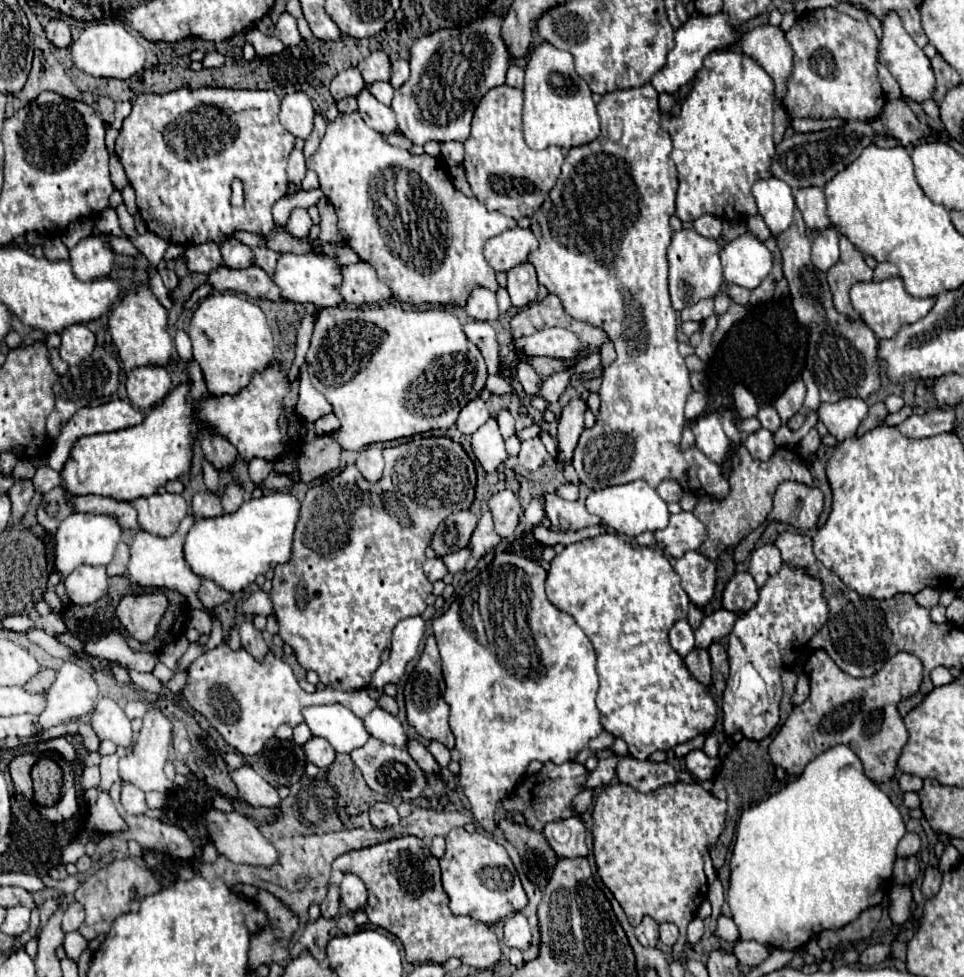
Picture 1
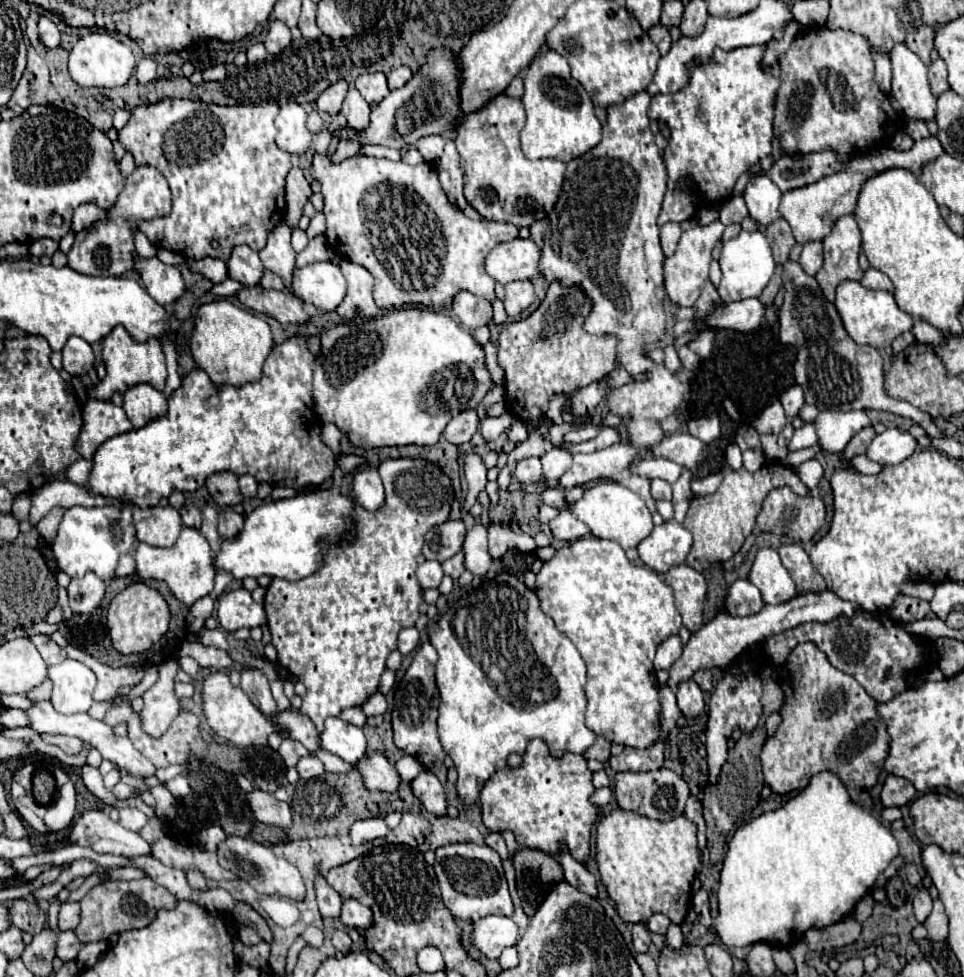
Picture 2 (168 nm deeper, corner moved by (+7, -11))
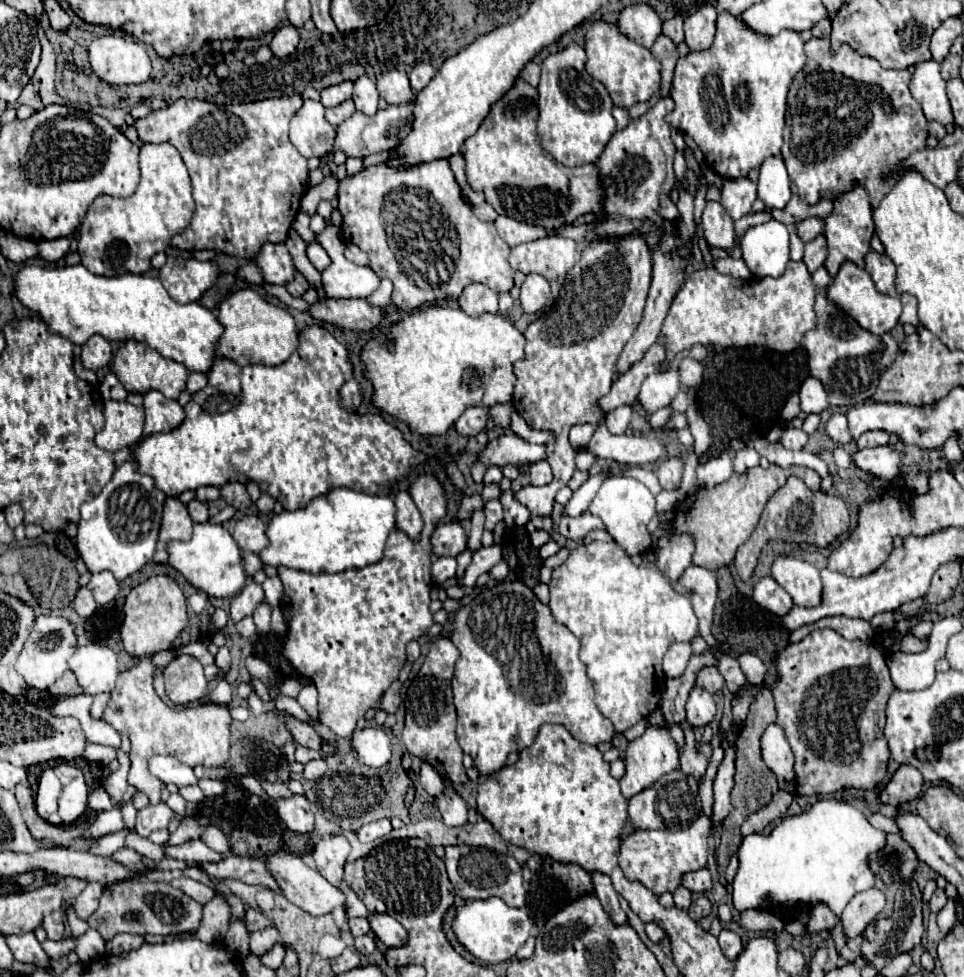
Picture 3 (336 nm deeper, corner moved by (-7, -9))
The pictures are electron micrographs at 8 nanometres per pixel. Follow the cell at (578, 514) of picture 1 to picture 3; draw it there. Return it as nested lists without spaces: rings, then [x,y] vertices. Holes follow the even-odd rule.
[[[584,511],[580,517],[562,517],[560,519],[560,525],[558,525],[558,531],[560,535],[564,535],[566,539],[584,539],[586,533],[594,531],[594,529],[602,529],[602,521],[600,517],[592,515],[590,511]]]

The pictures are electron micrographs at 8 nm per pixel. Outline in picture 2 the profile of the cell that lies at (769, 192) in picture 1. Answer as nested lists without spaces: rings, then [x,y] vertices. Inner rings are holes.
[[[766,173],[750,177],[750,181],[746,183],[744,191],[746,207],[750,211],[750,217],[760,225],[768,225],[782,217],[778,211],[780,197],[782,191],[778,191],[778,185]]]

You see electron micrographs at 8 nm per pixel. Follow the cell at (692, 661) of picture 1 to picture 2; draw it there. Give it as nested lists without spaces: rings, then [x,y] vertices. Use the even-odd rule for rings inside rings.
[[[694,681],[680,683],[678,691],[676,691],[676,699],[678,699],[678,709],[682,711],[682,715],[686,719],[694,719],[704,711],[702,691]]]

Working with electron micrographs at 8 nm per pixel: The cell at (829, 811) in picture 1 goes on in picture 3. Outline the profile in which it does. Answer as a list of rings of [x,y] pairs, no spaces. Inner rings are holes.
[[[822,799],[814,805],[810,805],[800,815],[784,817],[770,835],[748,835],[744,837],[740,849],[738,849],[738,871],[732,883],[732,899],[734,907],[742,913],[746,909],[756,911],[774,911],[778,915],[784,915],[788,919],[796,919],[798,911],[804,907],[814,907],[818,903],[828,905],[836,915],[844,911],[848,901],[870,887],[874,887],[876,875],[872,873],[868,865],[868,855],[880,853],[886,847],[886,833],[872,827],[868,817],[856,809],[854,805],[838,799]]]

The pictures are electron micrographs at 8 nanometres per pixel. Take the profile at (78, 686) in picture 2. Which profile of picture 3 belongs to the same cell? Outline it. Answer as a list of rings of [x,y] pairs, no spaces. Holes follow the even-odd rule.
[[[89,642],[84,647],[78,647],[68,661],[70,671],[76,675],[84,695],[112,691],[118,677],[116,663],[116,653],[107,645],[98,642]]]

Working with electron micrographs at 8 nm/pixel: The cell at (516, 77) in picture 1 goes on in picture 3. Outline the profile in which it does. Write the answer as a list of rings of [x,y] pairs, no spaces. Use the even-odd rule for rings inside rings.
[[[528,63],[528,65],[524,67],[524,71],[520,73],[520,77],[522,77],[526,83],[530,83],[532,87],[538,87],[538,81],[540,81],[540,67],[538,67],[536,63]]]

